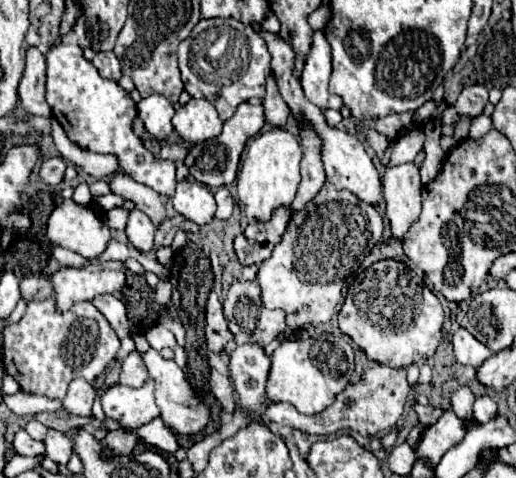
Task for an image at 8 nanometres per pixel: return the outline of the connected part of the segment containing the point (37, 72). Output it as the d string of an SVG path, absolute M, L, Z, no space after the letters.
M37 48L27 50L27 66L19 82L19 100L27 114L51 116L51 108L45 102L45 56Z

